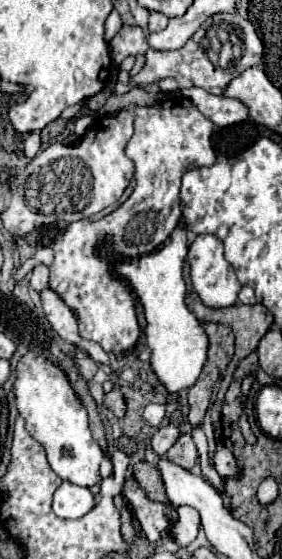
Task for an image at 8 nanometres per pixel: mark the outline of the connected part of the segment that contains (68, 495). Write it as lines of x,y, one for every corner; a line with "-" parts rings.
62,482
52,498
52,510
60,518
80,518
94,508
94,496
88,488

